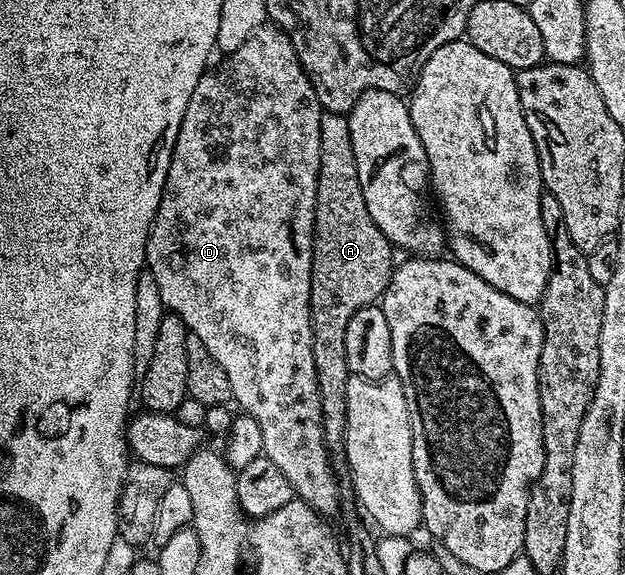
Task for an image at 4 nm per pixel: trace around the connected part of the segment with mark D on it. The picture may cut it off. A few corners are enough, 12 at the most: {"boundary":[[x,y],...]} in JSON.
{"boundary":[[263,25],[146,241],[263,455],[338,514],[312,360],[323,108]]}

